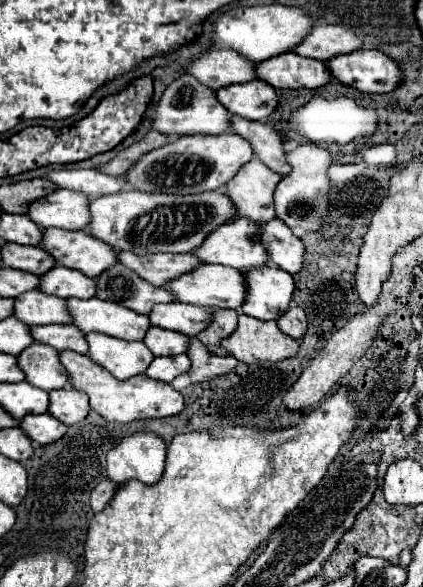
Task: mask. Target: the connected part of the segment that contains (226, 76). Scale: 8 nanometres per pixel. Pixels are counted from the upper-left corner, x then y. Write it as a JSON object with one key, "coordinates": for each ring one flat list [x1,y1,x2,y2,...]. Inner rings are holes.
{"coordinates":[[207,51,197,59,191,59,187,65,187,73,193,75,205,87,217,91,231,83,247,83,253,77,253,61,245,61,245,57,237,57,237,53,223,51]]}

